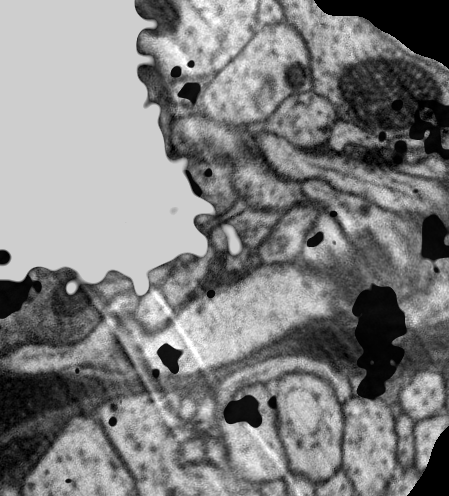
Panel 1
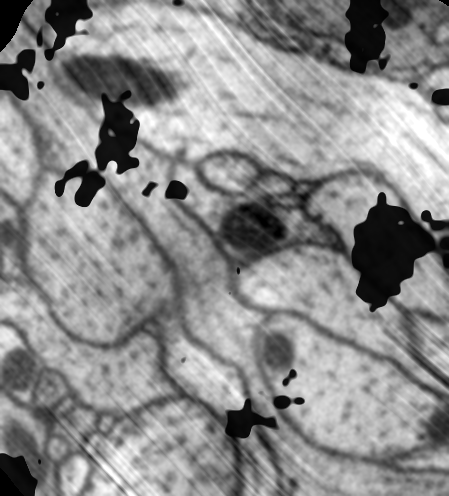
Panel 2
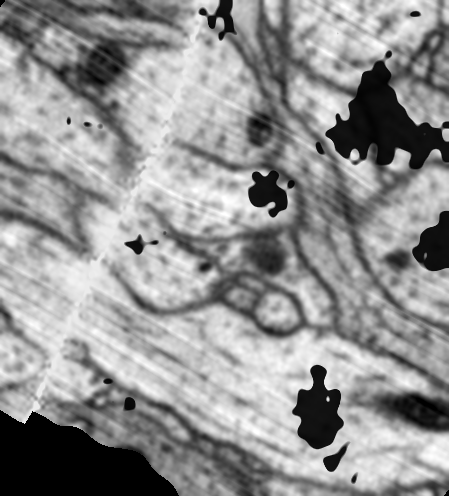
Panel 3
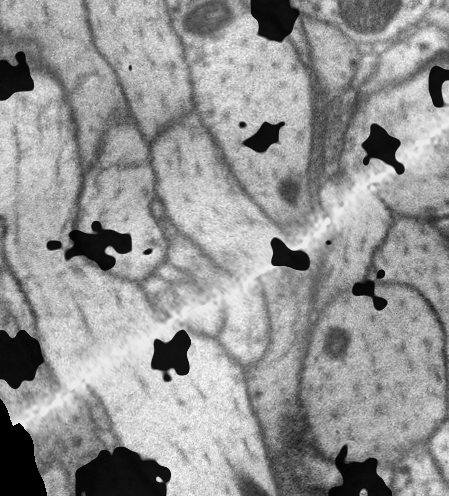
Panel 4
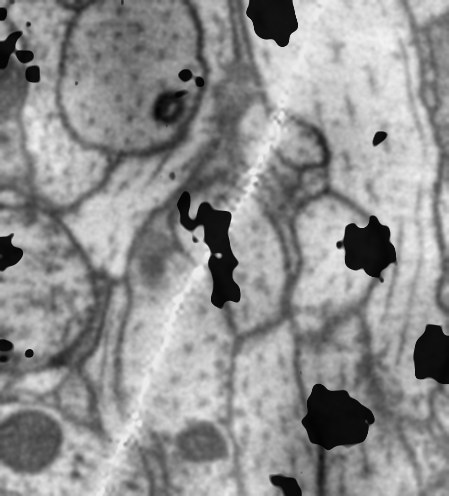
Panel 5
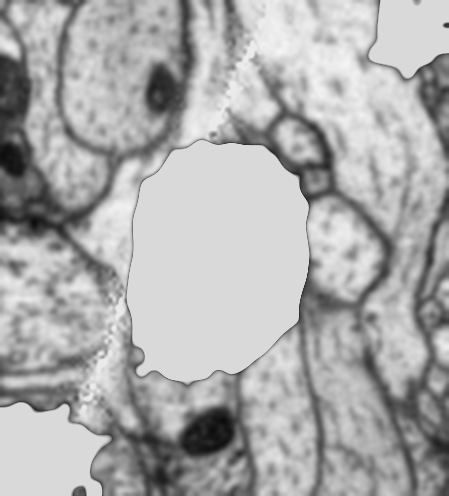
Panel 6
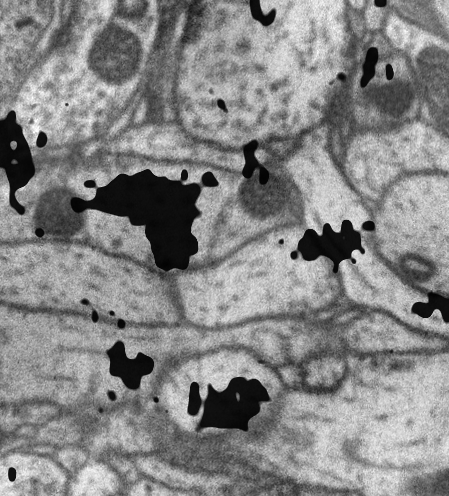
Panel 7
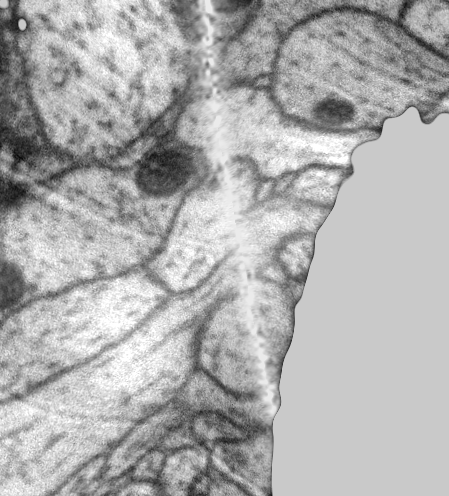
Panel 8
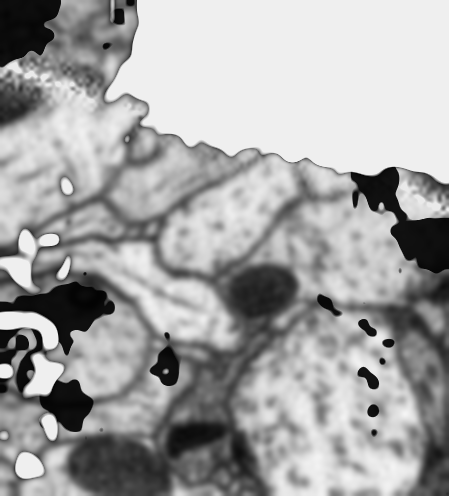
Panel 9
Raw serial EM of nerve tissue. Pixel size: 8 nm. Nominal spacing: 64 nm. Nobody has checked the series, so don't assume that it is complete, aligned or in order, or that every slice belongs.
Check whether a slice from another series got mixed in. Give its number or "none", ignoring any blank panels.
1

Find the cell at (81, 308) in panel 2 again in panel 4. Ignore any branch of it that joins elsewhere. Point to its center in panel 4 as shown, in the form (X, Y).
(386, 387)

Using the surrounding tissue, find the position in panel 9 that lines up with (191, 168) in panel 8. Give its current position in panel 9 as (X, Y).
(237, 286)

